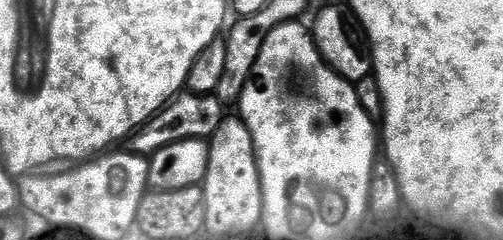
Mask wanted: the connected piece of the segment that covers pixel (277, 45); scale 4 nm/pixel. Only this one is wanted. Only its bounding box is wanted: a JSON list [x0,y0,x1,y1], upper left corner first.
[237,21,377,204]

